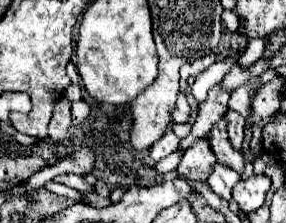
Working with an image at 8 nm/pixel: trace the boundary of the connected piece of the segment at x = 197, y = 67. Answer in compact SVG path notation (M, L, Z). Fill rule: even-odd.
M210 53L210 55L206 55L206 57L202 57L202 59L196 59L196 61L192 61L192 63L188 63L188 65L184 65L182 69L180 69L180 81L184 83L188 77L196 77L198 73L202 73L204 69L208 69L212 63L216 61L216 55L214 53ZM190 73L194 73L194 75L190 75Z

